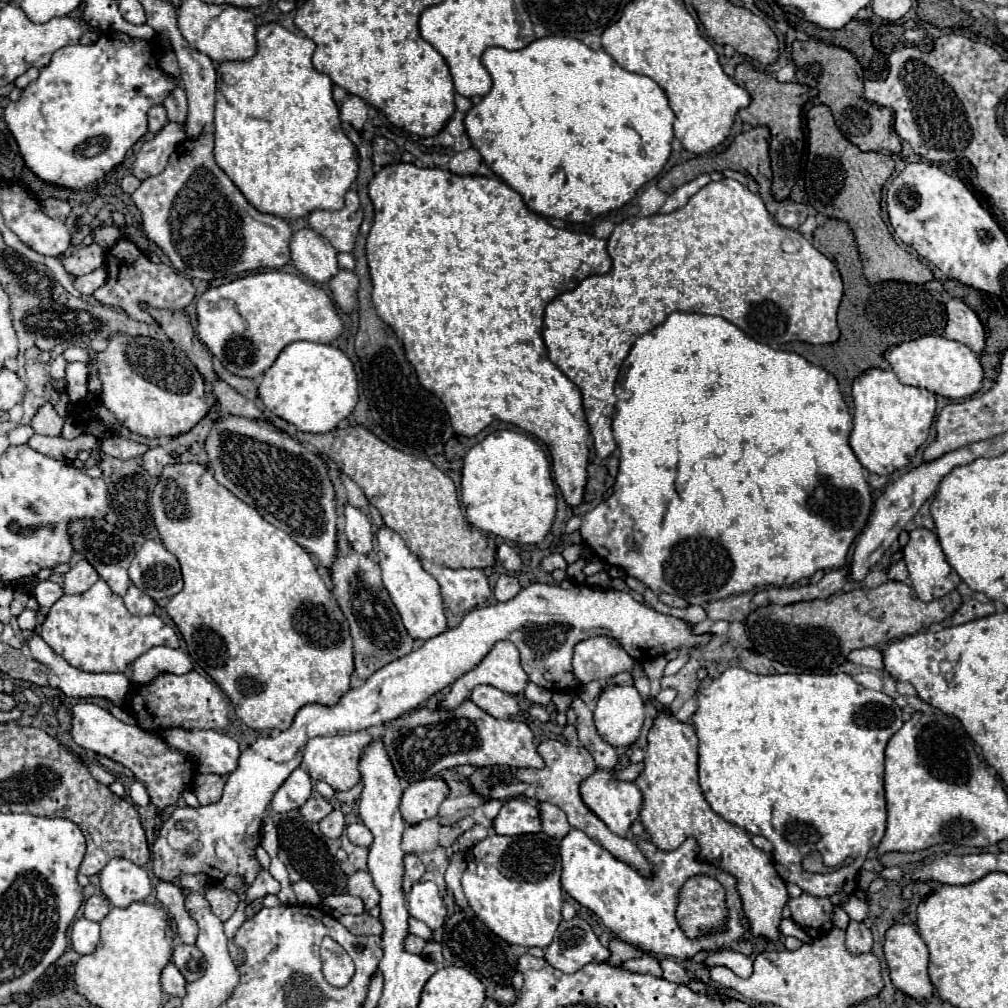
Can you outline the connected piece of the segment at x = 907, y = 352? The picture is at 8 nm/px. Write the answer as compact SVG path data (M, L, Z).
M920 337L910 343L900 343L884 353L884 359L892 365L894 373L904 385L914 385L914 387L924 387L936 395L948 397L948 399L964 399L972 397L982 389L982 379L984 379L984 369L980 365L978 355L958 343L958 341L948 341L944 337Z

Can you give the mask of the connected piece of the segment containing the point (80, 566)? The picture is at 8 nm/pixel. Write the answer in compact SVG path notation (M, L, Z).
M80 559L66 575L64 575L64 583L62 583L62 589L64 593L70 593L70 595L76 595L76 593L84 593L88 591L96 581L98 581L98 573L94 571L94 567Z

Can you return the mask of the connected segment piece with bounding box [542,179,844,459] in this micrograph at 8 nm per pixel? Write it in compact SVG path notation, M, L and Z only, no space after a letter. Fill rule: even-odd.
M722 179L716 183L708 183L706 187L702 187L682 209L676 209L668 215L652 215L652 217L632 217L622 221L620 225L614 227L612 235L608 237L608 253L612 257L612 269L606 275L592 275L586 277L574 291L566 291L562 295L558 295L554 301L550 301L546 305L546 315L544 315L544 343L548 349L548 359L574 383L578 385L580 393L582 393L582 403L584 403L584 411L588 417L588 425L590 425L590 433L594 437L594 449L598 457L608 457L614 449L616 449L616 441L612 437L612 413L614 413L614 405L616 405L616 395L614 395L614 385L616 385L616 377L620 373L620 365L622 361L628 357L634 339L652 331L654 327L662 325L666 321L666 317L674 311L690 311L690 313L704 313L704 315L720 315L726 321L734 323L736 327L740 327L746 335L750 335L752 339L766 343L770 347L778 347L782 343L790 343L790 341L804 341L804 343L812 343L812 345L824 345L824 343L836 343L840 337L838 325L836 325L836 311L838 305L842 301L842 293L844 293L844 285L842 285L842 277L836 269L836 265L822 255L820 251L816 251L800 233L784 229L782 225L778 225L774 221L774 217L766 211L762 199L758 193L752 193L746 185L734 181L734 179ZM784 237L788 239L800 239L802 247L798 253L786 253L782 249Z

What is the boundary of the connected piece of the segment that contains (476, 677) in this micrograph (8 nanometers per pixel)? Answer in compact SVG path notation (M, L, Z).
M498 641L472 671L462 675L452 685L452 691L442 699L442 705L446 709L454 709L478 685L492 685L496 689L514 695L524 691L526 683L528 675L520 665L520 655L516 645L510 641Z

